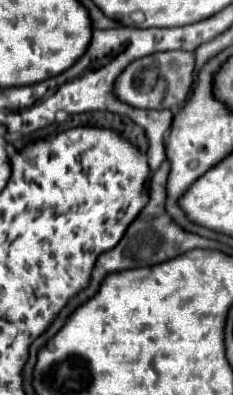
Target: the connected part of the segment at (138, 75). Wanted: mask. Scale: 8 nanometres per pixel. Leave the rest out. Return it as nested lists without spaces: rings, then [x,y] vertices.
[[[162,51],[132,61],[114,83],[114,97],[122,103],[142,109],[172,109],[178,107],[192,85],[194,55],[188,51]]]

